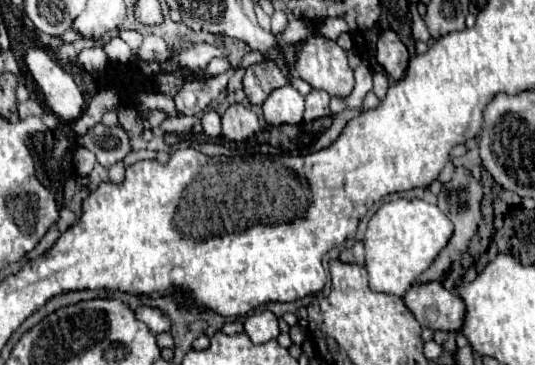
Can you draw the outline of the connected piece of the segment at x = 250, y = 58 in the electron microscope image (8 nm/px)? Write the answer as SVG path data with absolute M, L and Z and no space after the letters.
M251 51L249 53L246 53L242 58L242 63L240 63L237 67L231 67L228 71L236 71L238 67L244 67L247 68L252 64L259 63L260 61L265 60L266 58L262 53L258 51Z

